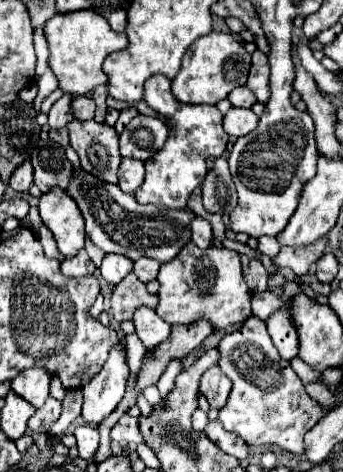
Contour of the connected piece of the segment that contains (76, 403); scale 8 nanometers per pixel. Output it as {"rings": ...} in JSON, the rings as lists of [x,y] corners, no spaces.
{"rings":[[[69,389],[67,395],[63,397],[63,413],[59,417],[59,421],[51,427],[51,433],[65,433],[65,429],[73,423],[73,419],[77,419],[81,415],[81,389]]]}

